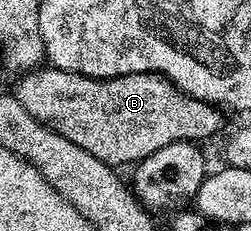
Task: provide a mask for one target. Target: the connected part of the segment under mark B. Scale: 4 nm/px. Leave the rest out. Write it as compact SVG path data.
M38 67L18 76L16 81L16 99L30 115L71 140L76 146L83 147L83 151L95 155L95 159L114 167L129 164L132 166L147 155L159 151L159 147L167 147L167 143L205 143L208 137L215 136L225 125L226 114L218 106L208 105L205 101L187 95L178 85L172 85L159 73L132 73L100 79L82 73L71 73L67 69Z

